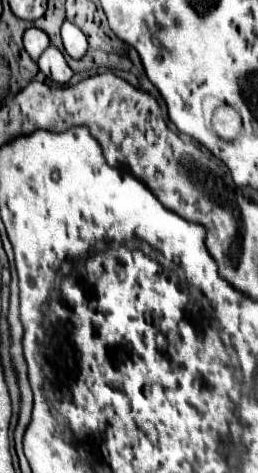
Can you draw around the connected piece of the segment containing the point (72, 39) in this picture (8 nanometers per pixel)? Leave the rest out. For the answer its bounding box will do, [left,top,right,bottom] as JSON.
[61,20,89,60]

